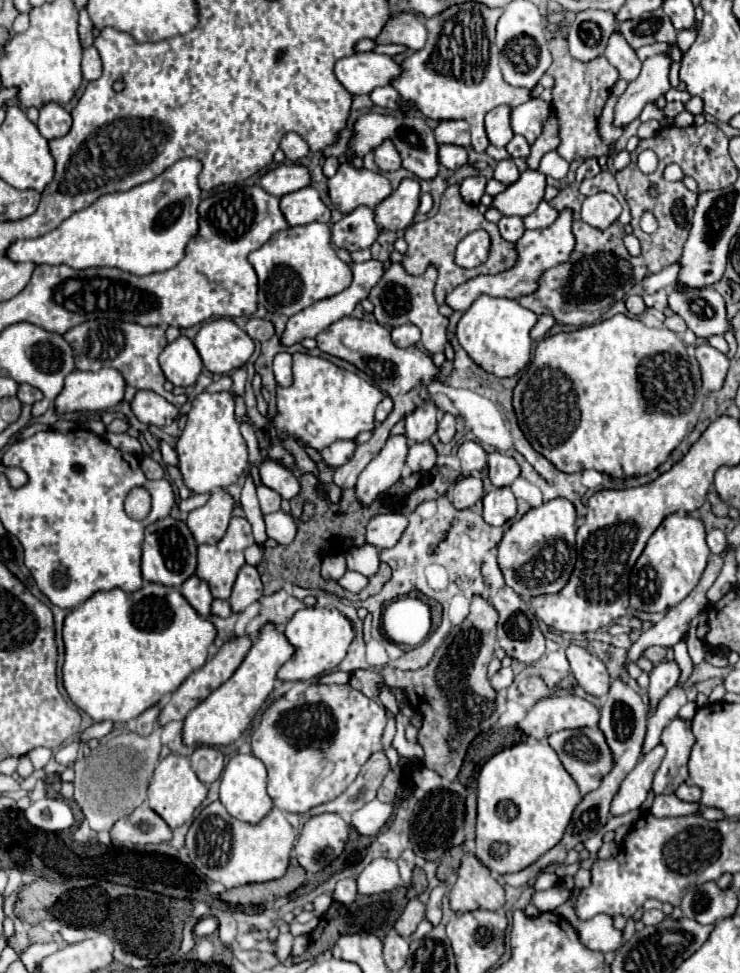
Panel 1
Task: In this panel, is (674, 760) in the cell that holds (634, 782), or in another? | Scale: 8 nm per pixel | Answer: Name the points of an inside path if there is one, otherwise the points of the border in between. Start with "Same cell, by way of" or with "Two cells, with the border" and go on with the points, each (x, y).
Two cells, with the border (652, 789), (654, 774), (666, 755), (666, 747), (661, 743)

